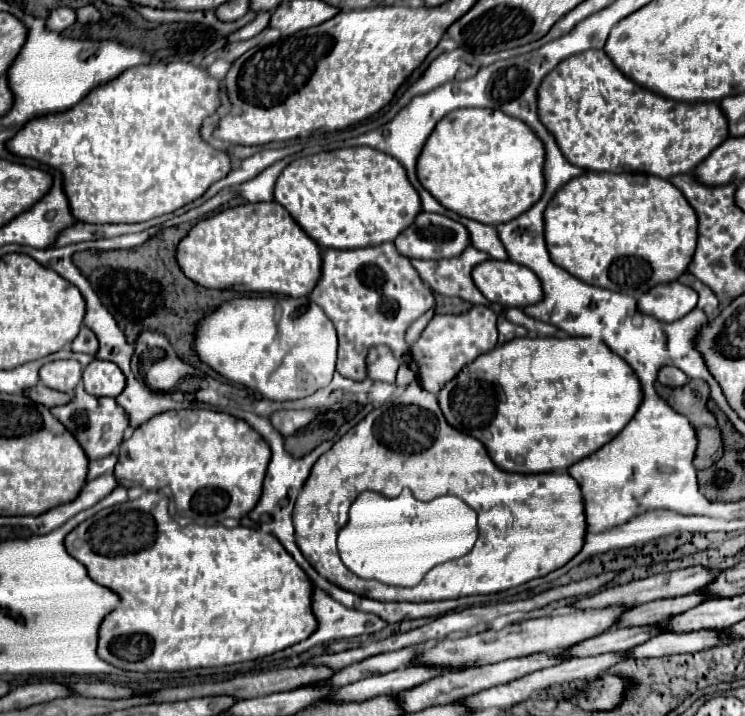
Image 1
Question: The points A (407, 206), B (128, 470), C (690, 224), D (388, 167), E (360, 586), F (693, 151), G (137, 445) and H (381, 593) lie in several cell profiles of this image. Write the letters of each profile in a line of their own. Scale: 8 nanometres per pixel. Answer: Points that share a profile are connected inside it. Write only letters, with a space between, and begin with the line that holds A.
A D
B G
C
E H
F

